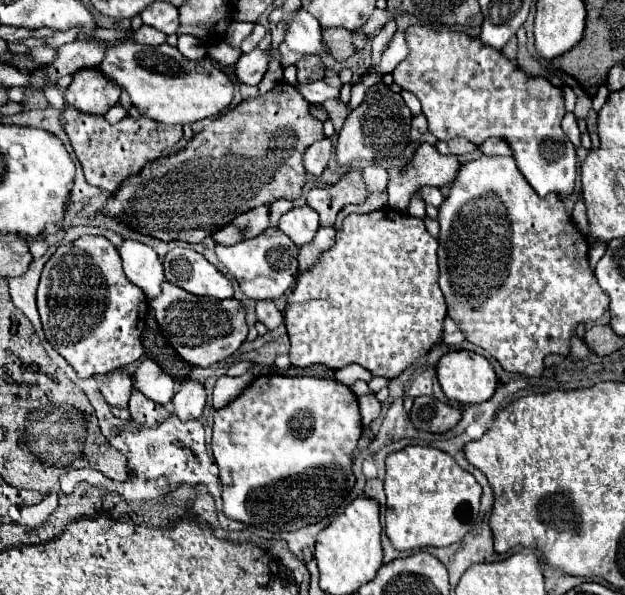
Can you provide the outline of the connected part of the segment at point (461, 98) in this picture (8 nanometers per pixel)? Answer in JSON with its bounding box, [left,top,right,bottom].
[394,26,576,196]

